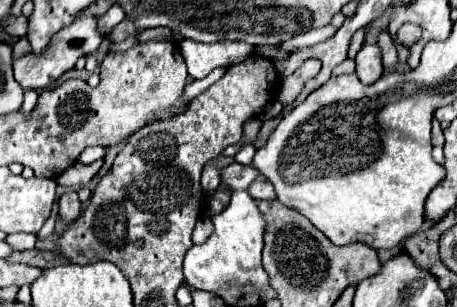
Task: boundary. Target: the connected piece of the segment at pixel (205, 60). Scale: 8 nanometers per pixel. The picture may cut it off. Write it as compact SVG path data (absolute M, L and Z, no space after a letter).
M184 39L180 51L188 63L188 75L192 79L204 79L216 67L230 67L248 59L254 47L244 41L192 43L192 39Z

